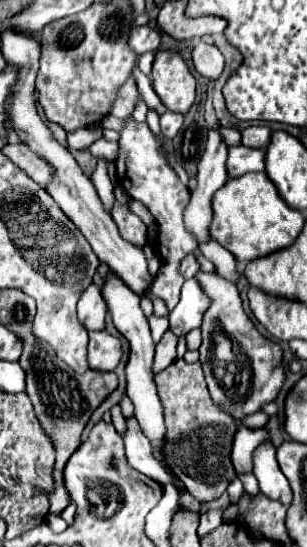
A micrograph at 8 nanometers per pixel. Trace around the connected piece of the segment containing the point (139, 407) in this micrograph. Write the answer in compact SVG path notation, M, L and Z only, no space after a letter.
M108 269L108 275L104 279L102 285L102 297L108 305L108 311L112 315L112 321L116 325L116 329L126 337L126 341L130 343L130 357L128 357L128 365L126 365L126 379L128 379L128 397L134 403L134 415L142 427L142 431L148 435L148 439L152 441L154 447L154 455L156 459L164 465L162 461L162 441L164 441L164 415L162 415L162 405L156 393L156 385L154 385L154 373L152 373L152 359L154 359L154 343L150 337L150 327L148 327L148 319L140 309L140 297L126 285L120 281L120 277Z

